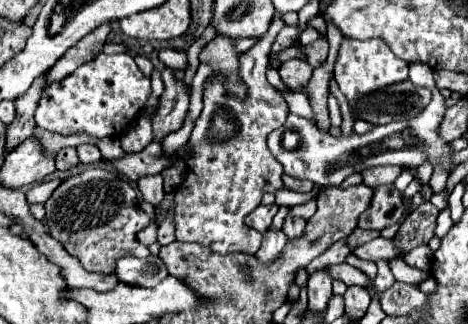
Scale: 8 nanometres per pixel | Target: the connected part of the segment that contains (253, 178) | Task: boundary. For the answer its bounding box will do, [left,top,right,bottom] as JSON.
[175,16,289,254]

